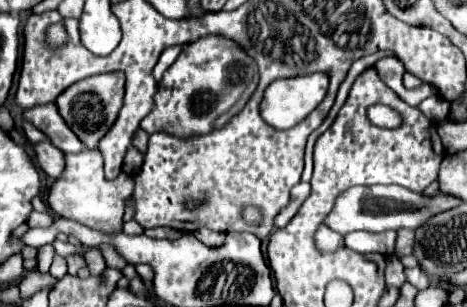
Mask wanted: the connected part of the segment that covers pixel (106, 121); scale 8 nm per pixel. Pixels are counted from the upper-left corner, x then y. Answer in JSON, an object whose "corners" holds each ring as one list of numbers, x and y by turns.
{"corners":[[111,72,111,74,99,74,79,80,73,86,69,86,67,92,59,94,57,98,59,114,87,148,95,148,117,120,117,114,123,106,123,86,125,86,125,74]]}

